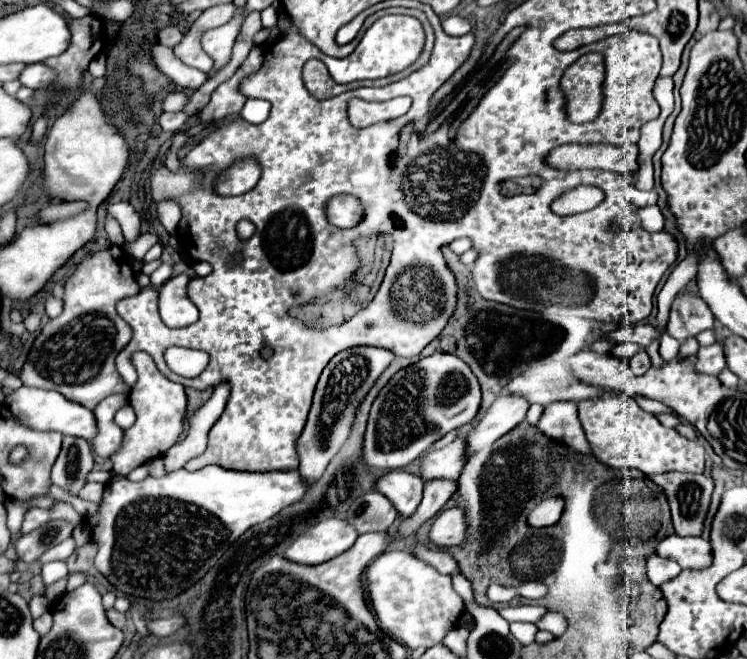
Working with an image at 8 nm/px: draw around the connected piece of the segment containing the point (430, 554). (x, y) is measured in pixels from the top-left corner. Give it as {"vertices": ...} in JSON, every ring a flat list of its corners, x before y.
{"vertices":[[415,540,413,554,418,559,430,563,432,567,436,567,436,569,438,569,440,573,444,573,444,575,452,575,452,573,458,569,454,557,452,557,446,549,430,549]]}

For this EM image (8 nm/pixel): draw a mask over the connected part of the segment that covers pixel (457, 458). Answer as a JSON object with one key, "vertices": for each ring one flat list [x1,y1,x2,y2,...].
{"vertices":[[456,439,454,443,442,447,442,449,424,453,418,459,420,477,424,479,424,483,434,481,434,479,454,479,456,481,464,467,462,455,464,455,464,439]]}

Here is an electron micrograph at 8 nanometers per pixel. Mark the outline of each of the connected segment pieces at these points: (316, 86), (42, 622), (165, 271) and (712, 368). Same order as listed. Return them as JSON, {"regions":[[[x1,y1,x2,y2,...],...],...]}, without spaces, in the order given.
{"regions":[[[423,49,419,59,400,73,382,79,355,81,349,84,340,84,336,83,336,81,332,81,330,73,326,71,326,65,324,65,322,61,318,61,318,59,310,59,310,61,304,65,302,79,304,79,306,89,308,89,316,99,330,99,330,97,336,97,336,95,340,95,340,93,344,93,344,91,359,87,380,87,396,82,424,66,428,62,431,52,432,51,424,51]],[[46,611,44,615,40,615,40,617,34,621,34,629,36,629,40,635,48,633,50,627,52,627,52,613,50,613,50,611]],[[162,263,162,265,150,275,150,279,152,279,152,287,160,287,162,283,166,283,171,277,172,267,170,267,168,263]],[[714,343,710,347,700,347,696,355,694,369,696,373,706,373,706,375,718,375,726,367,724,361,724,349,720,343]]]}

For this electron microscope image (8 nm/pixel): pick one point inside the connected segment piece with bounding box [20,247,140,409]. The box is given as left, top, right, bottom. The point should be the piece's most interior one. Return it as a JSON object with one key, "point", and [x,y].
{"point":[64,356]}

